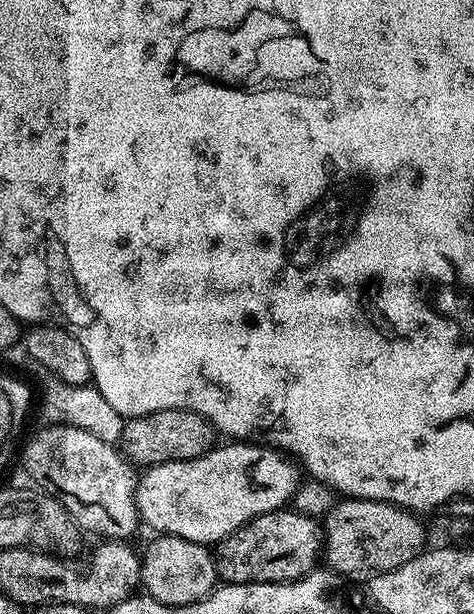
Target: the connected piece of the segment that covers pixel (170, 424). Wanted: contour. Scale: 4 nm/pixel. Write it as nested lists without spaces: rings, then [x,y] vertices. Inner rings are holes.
[[[160,409],[142,417],[126,420],[119,449],[137,467],[162,465],[168,461],[190,461],[199,459],[214,448],[213,424],[203,415],[190,409]],[[141,465],[141,466],[140,466]]]

